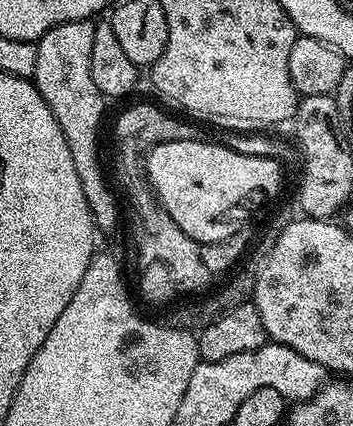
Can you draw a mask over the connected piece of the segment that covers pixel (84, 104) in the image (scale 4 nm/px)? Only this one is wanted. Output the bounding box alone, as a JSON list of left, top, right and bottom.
[33,19,118,233]

